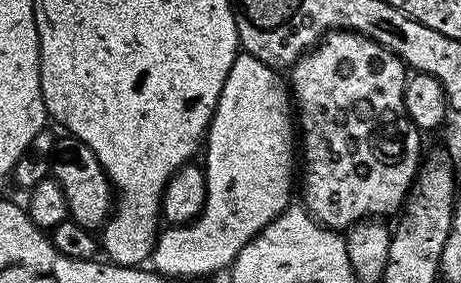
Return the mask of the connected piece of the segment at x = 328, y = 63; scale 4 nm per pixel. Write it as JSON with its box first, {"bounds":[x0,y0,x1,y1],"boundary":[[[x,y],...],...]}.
{"bounds":[290,29,422,229],"boundary":[[[337,29],[327,32],[311,51],[301,55],[299,61],[292,64],[290,74],[292,74],[292,79],[290,75],[290,95],[294,100],[294,115],[298,120],[298,139],[302,144],[302,151],[304,147],[304,199],[302,203],[308,208],[308,214],[316,222],[333,229],[347,229],[353,223],[359,223],[361,219],[388,217],[384,215],[392,215],[396,210],[397,214],[409,198],[410,188],[413,186],[422,162],[422,150],[420,151],[422,135],[410,121],[404,104],[404,80],[406,78],[404,62],[382,45],[366,38],[365,35]]]}

